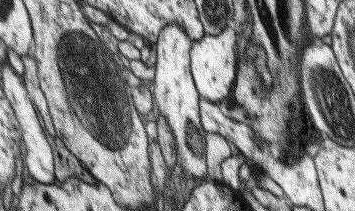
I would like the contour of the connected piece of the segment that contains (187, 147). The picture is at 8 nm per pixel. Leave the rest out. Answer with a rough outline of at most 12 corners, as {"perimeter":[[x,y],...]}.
{"perimeter":[[177,23],[155,43],[151,94],[183,174],[208,177],[194,40]]}

